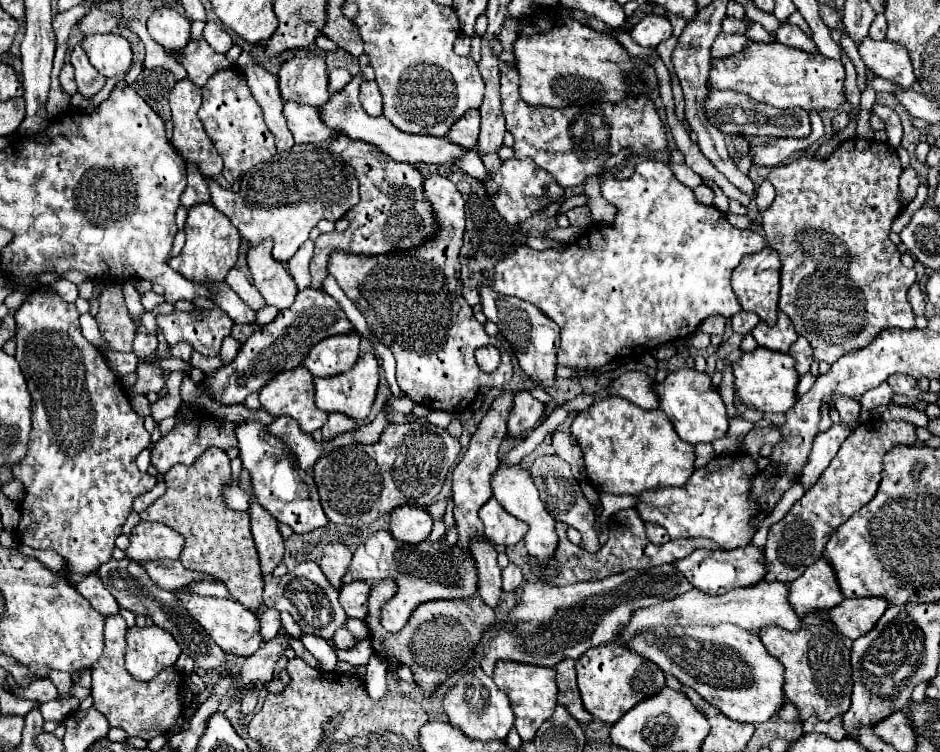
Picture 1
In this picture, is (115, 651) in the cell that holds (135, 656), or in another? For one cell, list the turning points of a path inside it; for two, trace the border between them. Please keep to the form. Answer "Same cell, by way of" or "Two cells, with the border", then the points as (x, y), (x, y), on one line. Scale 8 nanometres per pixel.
Two cells, with the border (129, 628), (125, 636), (127, 641), (125, 668), (127, 668), (129, 674), (133, 675), (133, 678), (148, 682), (165, 668), (175, 665)

